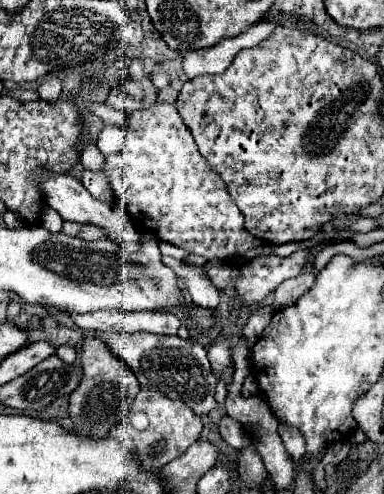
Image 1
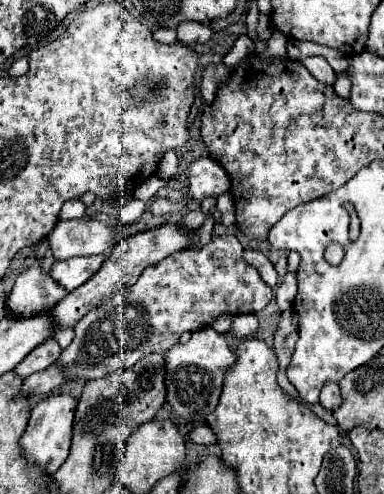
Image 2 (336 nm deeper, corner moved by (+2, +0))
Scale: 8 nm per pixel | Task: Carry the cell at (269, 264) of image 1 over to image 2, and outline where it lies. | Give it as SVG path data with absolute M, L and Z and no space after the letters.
M219 235L213 237L211 243L205 247L187 247L155 265L149 265L133 287L121 291L119 295L105 301L101 307L89 311L81 321L77 321L75 339L67 349L61 351L57 367L65 373L67 383L99 379L107 373L133 367L141 357L149 353L165 353L173 343L179 341L179 335L183 331L197 331L201 327L209 327L223 313L257 313L265 309L271 299L273 289L265 285L255 267L243 261L243 249L239 239L235 235Z

